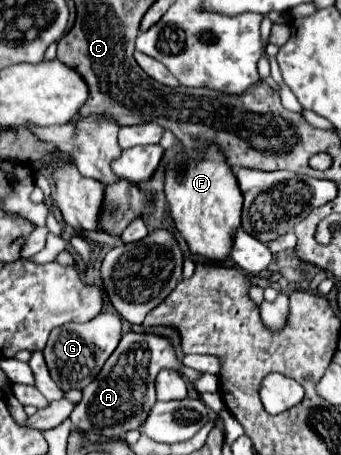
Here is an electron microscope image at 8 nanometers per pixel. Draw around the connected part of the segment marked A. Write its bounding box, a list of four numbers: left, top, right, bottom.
[71,333,179,437]

